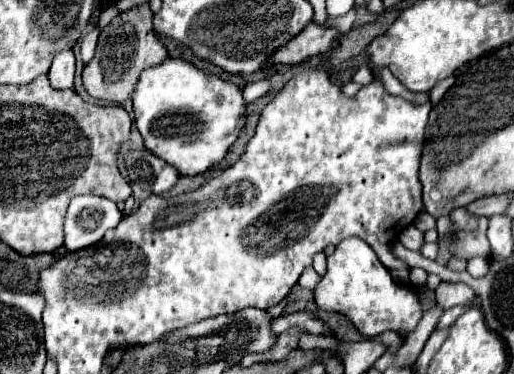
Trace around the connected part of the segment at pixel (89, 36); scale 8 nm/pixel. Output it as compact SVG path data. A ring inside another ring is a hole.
M95 28L95 30L87 32L87 34L85 34L85 38L83 38L83 42L81 42L81 58L83 58L83 62L85 62L85 64L87 64L87 62L93 58L93 54L95 54L97 38L99 38L99 28Z

